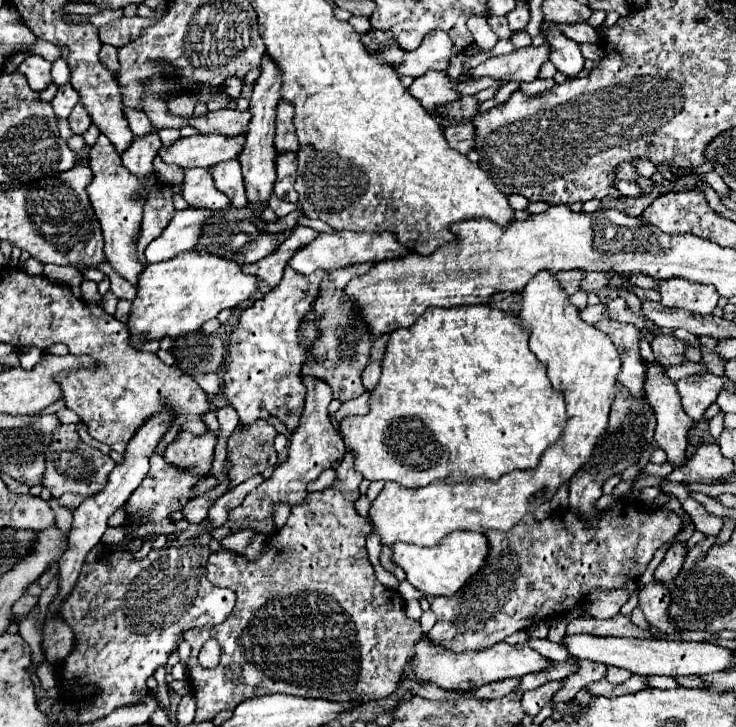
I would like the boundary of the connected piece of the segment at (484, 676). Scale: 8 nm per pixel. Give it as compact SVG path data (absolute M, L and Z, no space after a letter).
M422 638L416 644L414 662L416 662L414 672L422 682L434 682L444 690L474 690L474 688L480 688L484 684L498 682L504 678L522 678L526 674L546 670L552 664L548 658L544 658L534 648L530 648L528 642L516 644L516 646L498 642L496 646L486 648L486 650L478 650L478 652L468 650L464 654L456 654L450 650L436 650L436 646L428 642L428 638Z

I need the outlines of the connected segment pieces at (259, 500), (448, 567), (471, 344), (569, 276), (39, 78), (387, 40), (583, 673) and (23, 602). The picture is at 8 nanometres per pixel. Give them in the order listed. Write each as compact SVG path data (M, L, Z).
M302 378L308 392L306 392L306 406L302 410L300 416L300 424L292 434L290 440L290 452L288 452L288 460L284 464L280 464L274 474L270 476L270 480L264 480L244 502L240 508L230 510L228 514L228 522L252 522L252 520L266 520L274 516L274 506L276 504L288 504L288 506L296 506L296 504L304 504L306 496L308 496L308 484L312 480L316 480L322 470L330 468L334 462L338 462L344 452L346 446L342 442L342 438L338 436L338 432L334 430L330 416L328 416L328 404L332 400L332 390L328 384L316 380L316 378Z
M458 532L444 538L440 546L422 548L398 542L392 546L392 560L406 572L408 582L420 590L424 596L444 596L450 598L460 590L478 570L484 566L484 560L488 556L488 538L480 532Z
M460 306L460 308L428 308L410 328L396 328L390 334L386 354L382 360L382 376L370 398L370 412L364 416L348 416L342 420L342 438L348 440L348 448L356 452L356 470L368 480L394 480L408 488L428 486L436 480L444 482L470 482L476 478L498 480L512 470L534 470L540 464L540 456L552 442L558 442L568 424L566 402L560 390L554 390L546 376L546 366L540 366L538 358L528 350L528 336L516 326L510 312L500 312L490 306Z
M562 270L560 274L556 274L560 284L568 290L568 294L576 294L580 290L580 284L582 284L584 276L586 276L584 270Z
M32 54L32 56L24 58L24 62L16 68L16 72L24 74L28 78L28 84L32 86L32 90L44 90L52 82L50 68L52 68L52 64L48 60Z
M370 30L370 32L362 34L362 44L366 46L368 52L378 56L392 68L398 66L406 56L406 50L400 50L400 46L390 30Z
M582 658L575 659L574 661L578 665L578 670L562 680L562 688L552 698L554 702L572 700L578 690L586 688L588 684L592 684L596 680L604 680L606 678L606 668L608 668L606 664L592 662L592 660L582 660Z
M24 594L20 600L16 600L14 602L14 606L12 606L12 612L14 614L26 614L26 612L30 612L30 608L36 604L36 596L30 596L30 594Z

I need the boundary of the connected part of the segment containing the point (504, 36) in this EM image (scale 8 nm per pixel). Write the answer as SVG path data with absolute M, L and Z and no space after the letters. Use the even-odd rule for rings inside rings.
M488 16L488 24L492 28L492 32L500 38L500 40L508 40L512 36L512 30L508 28L506 18L496 18L496 16Z

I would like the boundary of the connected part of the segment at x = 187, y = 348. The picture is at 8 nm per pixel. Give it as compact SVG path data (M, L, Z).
M202 328L172 340L172 356L182 374L198 376L222 370L226 342L220 334L206 334Z

